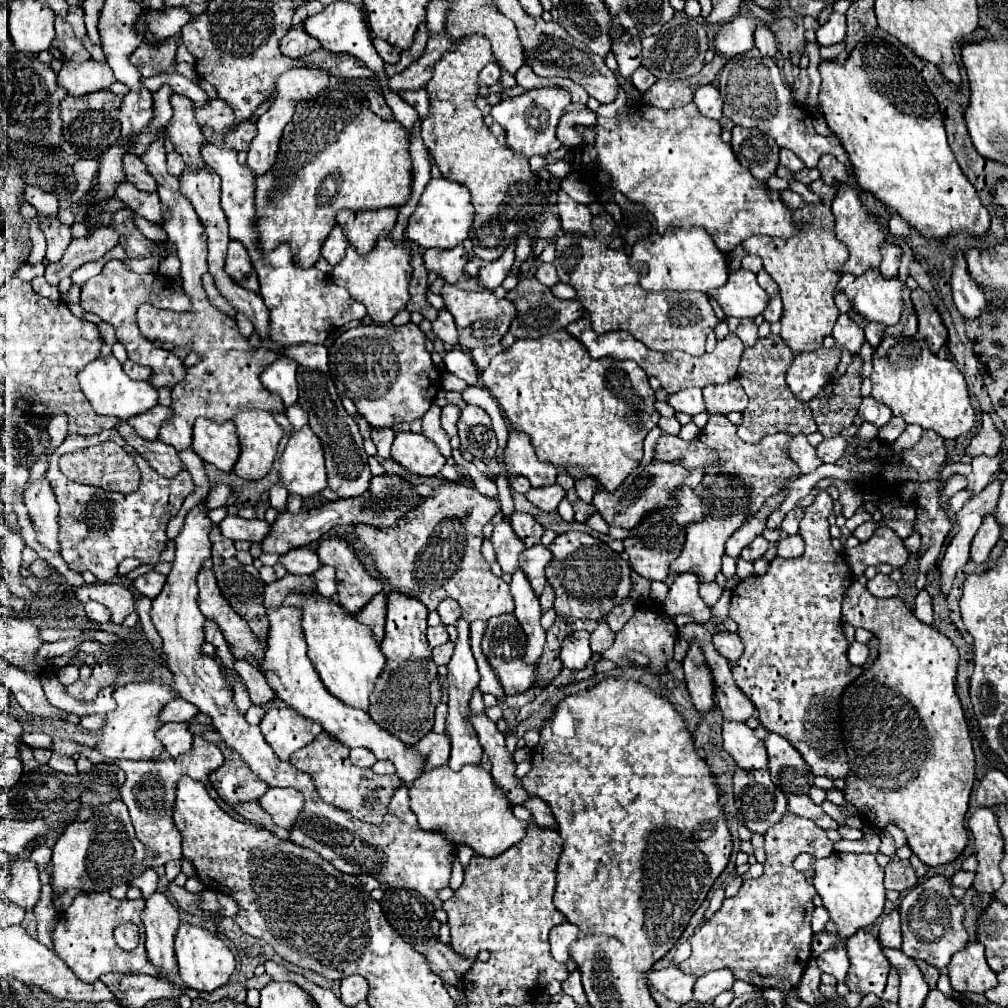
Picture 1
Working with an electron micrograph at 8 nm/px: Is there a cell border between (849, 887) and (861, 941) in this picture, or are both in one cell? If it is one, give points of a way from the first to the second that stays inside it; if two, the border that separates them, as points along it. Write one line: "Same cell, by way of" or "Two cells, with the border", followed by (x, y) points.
Two cells, with the border (846, 938), (849, 938), (851, 937), (851, 935), (857, 933), (859, 929), (866, 928)

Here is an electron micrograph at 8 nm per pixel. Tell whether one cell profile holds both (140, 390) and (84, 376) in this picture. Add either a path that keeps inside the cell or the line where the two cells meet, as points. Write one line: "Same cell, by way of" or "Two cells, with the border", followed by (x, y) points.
Same cell, by way of (113, 397)

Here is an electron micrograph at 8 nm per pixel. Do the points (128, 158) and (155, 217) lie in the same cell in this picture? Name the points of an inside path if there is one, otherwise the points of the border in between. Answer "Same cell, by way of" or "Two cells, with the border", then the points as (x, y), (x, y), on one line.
Two cells, with the border (125, 180), (133, 183), (141, 191), (156, 192)

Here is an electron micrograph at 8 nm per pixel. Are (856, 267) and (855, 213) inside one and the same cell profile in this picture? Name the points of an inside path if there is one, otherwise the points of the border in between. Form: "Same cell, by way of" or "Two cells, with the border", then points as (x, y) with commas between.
Same cell, by way of (854, 242)

